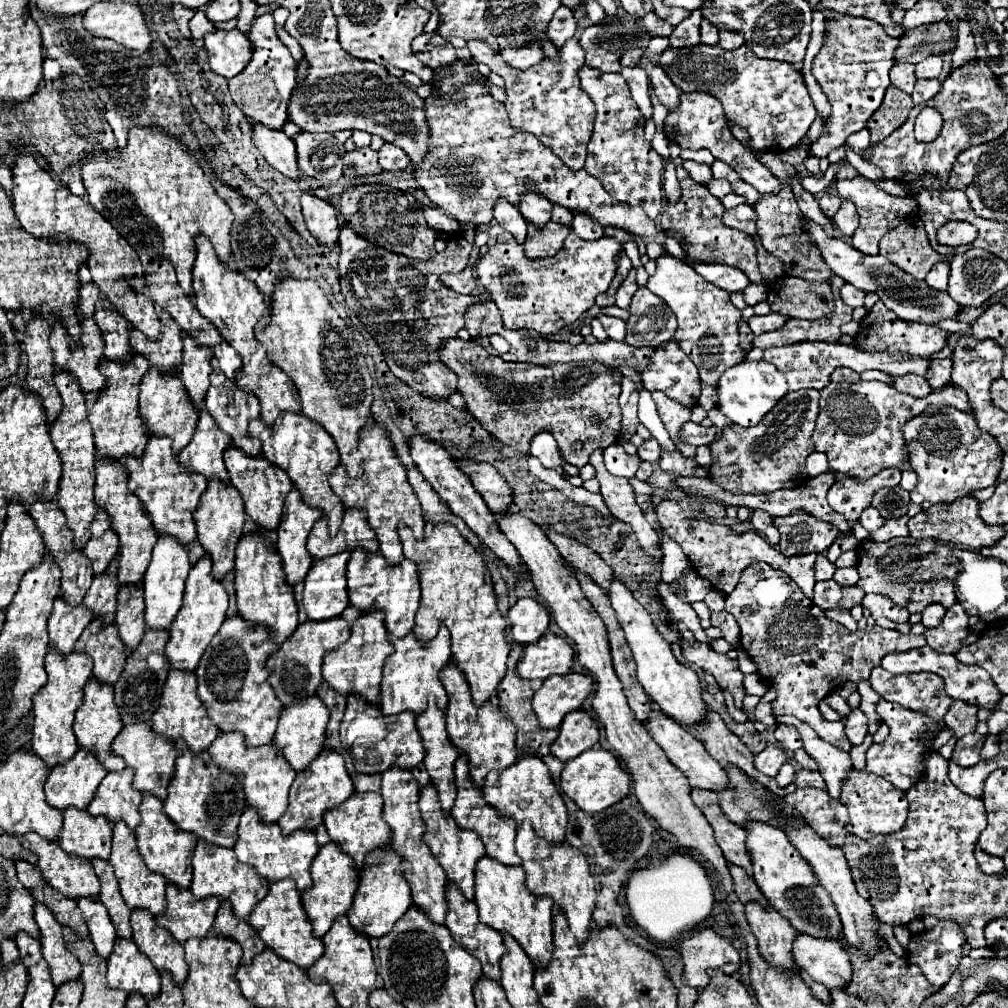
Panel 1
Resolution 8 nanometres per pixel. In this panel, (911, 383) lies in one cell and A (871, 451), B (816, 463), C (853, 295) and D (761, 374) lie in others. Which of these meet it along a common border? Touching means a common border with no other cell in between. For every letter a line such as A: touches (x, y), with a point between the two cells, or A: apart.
A: touches (909, 394)
B: apart
C: apart
D: apart

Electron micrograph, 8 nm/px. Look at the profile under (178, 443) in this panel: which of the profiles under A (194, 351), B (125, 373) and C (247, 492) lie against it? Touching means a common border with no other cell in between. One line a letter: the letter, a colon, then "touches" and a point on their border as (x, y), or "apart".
A: touches (187, 393)
B: touches (138, 404)
C: apart

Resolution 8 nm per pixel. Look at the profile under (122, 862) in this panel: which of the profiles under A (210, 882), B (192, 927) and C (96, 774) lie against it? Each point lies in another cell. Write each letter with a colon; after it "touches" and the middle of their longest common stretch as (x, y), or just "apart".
A: apart
B: touches (165, 901)
C: apart

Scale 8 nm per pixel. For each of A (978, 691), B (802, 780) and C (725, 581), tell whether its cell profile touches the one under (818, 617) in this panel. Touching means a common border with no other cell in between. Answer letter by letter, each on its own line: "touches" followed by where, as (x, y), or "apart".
A: touches (901, 651)
B: apart
C: touches (773, 569)

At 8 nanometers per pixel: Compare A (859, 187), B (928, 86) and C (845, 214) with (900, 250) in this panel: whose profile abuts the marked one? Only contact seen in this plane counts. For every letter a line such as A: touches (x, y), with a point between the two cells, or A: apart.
A: touches (892, 229)
B: apart
C: apart

